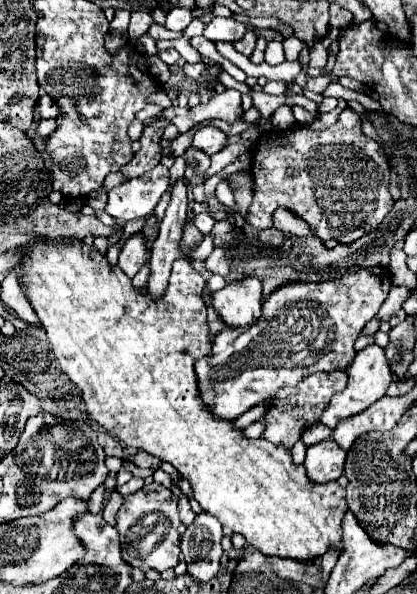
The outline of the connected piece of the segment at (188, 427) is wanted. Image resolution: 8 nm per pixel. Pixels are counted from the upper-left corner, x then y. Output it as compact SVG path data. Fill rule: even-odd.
M31 239L29 243L35 243L25 257L23 267L17 271L19 275L19 285L25 289L25 295L31 303L31 307L35 309L41 325L47 331L49 343L53 347L53 353L61 365L61 369L67 373L67 377L81 389L81 397L85 401L87 413L93 421L97 421L101 427L105 427L115 439L123 441L123 445L135 447L135 449L143 449L155 457L159 457L161 461L171 463L175 469L179 469L179 473L191 483L193 487L193 495L199 501L199 505L203 507L203 511L215 515L219 519L219 523L223 527L229 527L235 533L241 533L249 545L253 545L255 549L259 549L261 553L267 555L277 555L277 557L291 557L291 559L301 559L301 561L311 561L313 557L321 557L327 547L337 547L341 549L341 521L343 515L347 511L347 503L345 503L345 489L339 487L337 481L329 481L329 483L313 483L303 465L293 463L291 457L291 449L287 449L281 443L271 443L263 437L259 439L247 439L243 429L237 429L233 425L233 421L229 419L221 419L215 417L213 411L203 403L201 391L199 391L199 383L197 383L197 375L195 375L195 361L209 355L211 347L213 347L213 337L209 335L209 325L207 325L207 307L201 299L201 291L205 285L205 279L201 277L201 273L197 273L185 259L177 259L173 263L171 269L171 277L169 277L169 285L163 293L161 299L153 299L149 297L145 291L139 291L137 287L133 287L133 281L121 271L119 265L111 267L107 257L103 257L101 251L97 251L95 245L87 245L87 243L75 243L73 247L57 247L57 243L45 243L43 239Z

